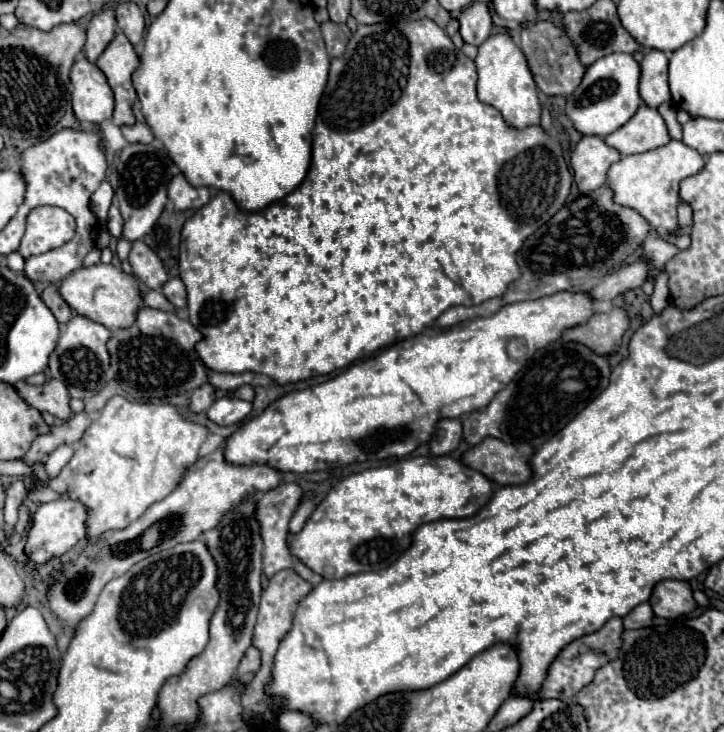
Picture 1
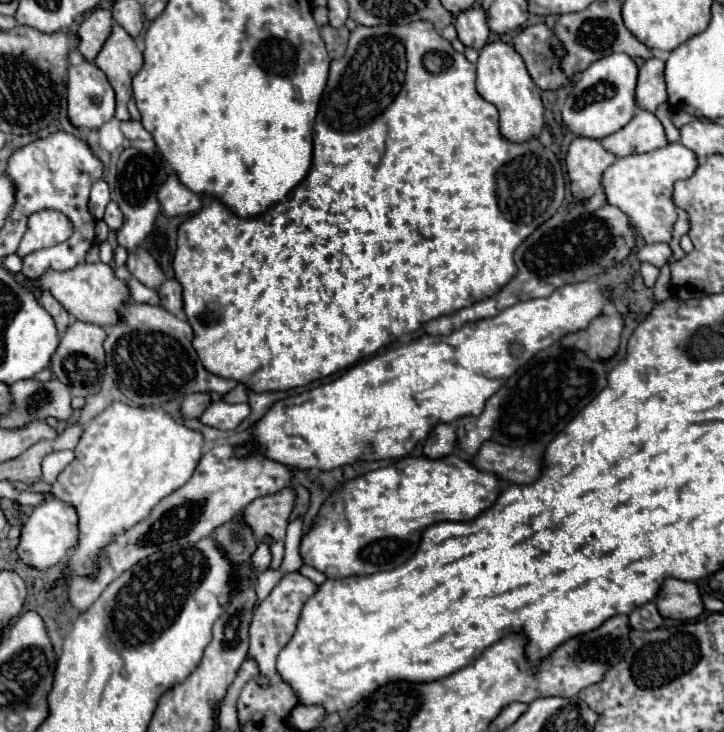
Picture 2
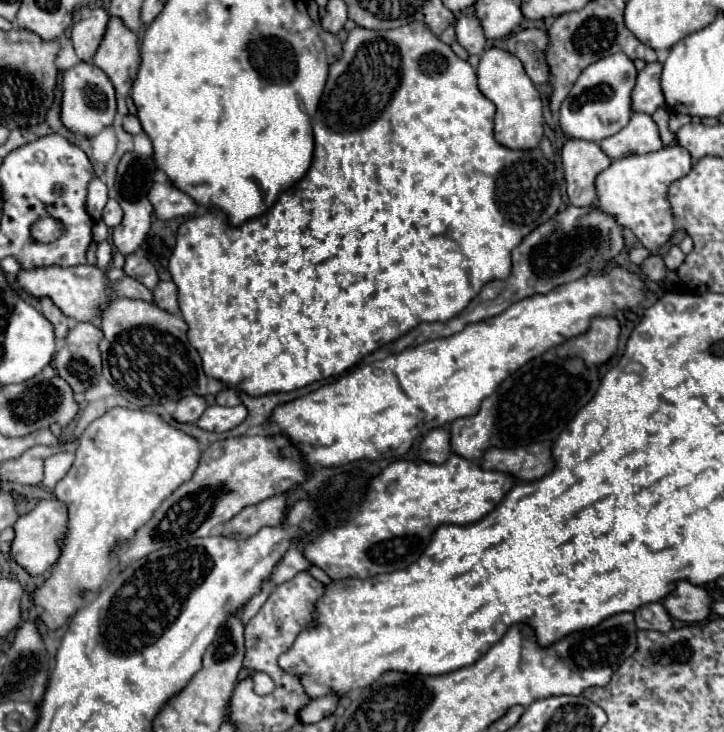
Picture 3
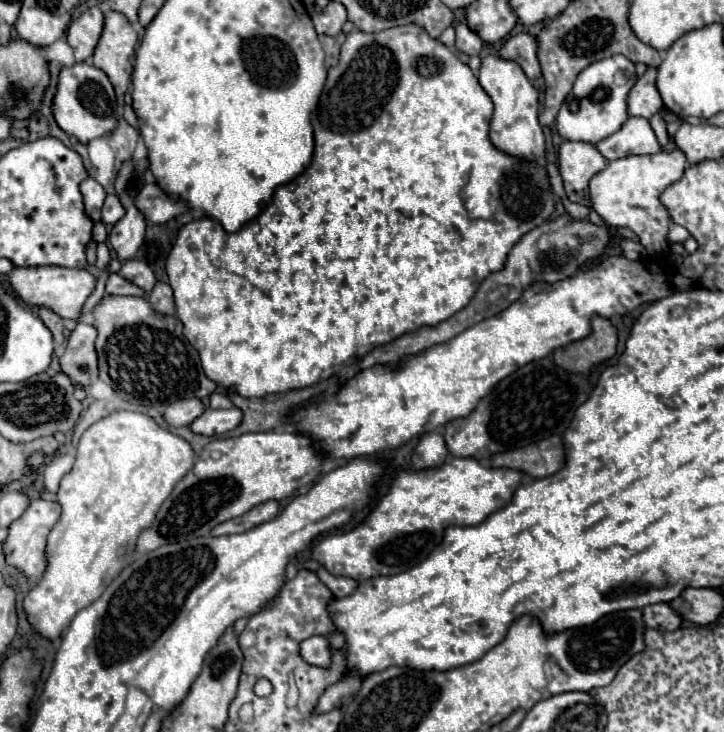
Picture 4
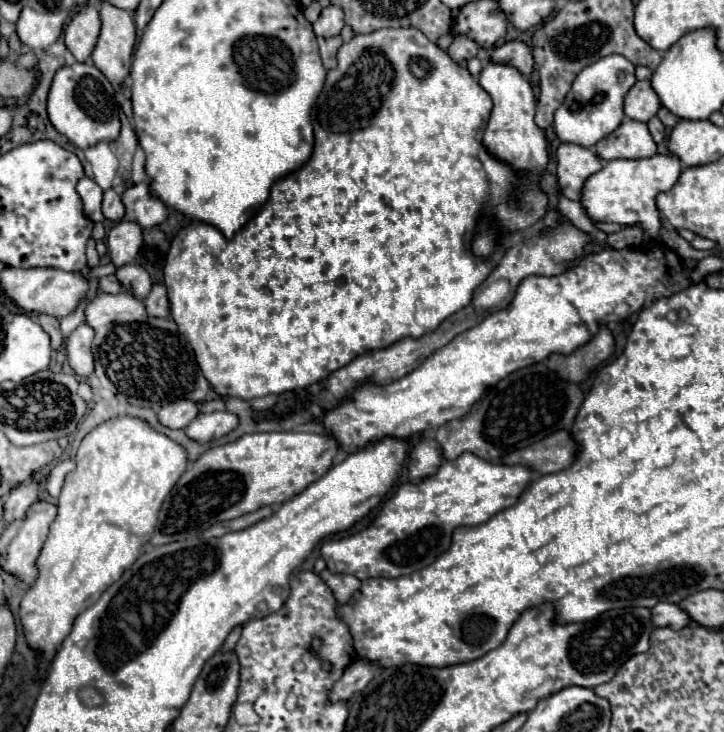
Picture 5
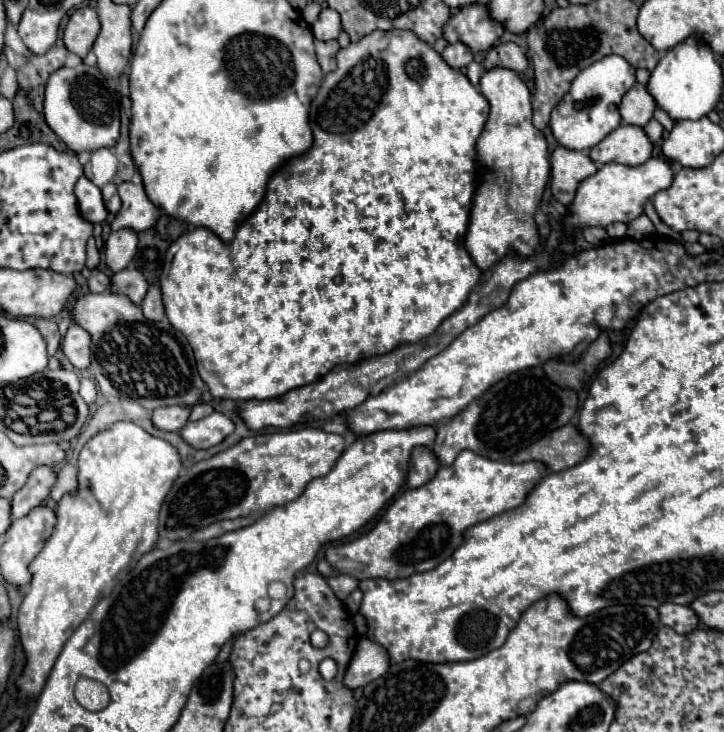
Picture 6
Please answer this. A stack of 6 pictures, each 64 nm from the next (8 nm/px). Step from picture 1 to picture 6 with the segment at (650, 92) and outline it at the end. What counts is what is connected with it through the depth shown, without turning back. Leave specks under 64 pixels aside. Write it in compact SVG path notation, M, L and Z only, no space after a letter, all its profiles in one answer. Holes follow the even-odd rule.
M636 82L624 94L622 106L620 106L622 120L626 124L636 124L636 126L648 124L648 120L654 116L654 110L656 110L656 100L648 92L646 84L640 84L640 82Z

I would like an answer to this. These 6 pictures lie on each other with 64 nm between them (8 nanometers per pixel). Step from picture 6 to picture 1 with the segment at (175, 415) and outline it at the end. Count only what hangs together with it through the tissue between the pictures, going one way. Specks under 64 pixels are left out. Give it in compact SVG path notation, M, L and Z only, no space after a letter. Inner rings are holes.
M204 384L190 394L190 410L204 412L214 404L214 400L216 400L216 388L212 388L212 384Z

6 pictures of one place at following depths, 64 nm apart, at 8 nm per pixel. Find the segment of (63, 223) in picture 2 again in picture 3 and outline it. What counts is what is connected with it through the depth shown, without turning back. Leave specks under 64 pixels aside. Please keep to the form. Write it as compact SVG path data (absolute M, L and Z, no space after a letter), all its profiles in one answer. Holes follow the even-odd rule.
M44 216L32 224L32 240L40 242L40 244L52 242L52 240L60 238L62 234L64 234L64 228L62 228L60 220L56 220L52 216Z

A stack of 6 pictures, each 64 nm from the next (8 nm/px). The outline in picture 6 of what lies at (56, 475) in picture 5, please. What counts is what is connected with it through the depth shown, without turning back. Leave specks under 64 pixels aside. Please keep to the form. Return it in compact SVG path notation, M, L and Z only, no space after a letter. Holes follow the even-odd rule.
M64 464L60 470L58 470L58 478L56 478L56 484L52 486L50 490L50 496L58 502L66 492L74 492L76 490L76 466L72 464Z

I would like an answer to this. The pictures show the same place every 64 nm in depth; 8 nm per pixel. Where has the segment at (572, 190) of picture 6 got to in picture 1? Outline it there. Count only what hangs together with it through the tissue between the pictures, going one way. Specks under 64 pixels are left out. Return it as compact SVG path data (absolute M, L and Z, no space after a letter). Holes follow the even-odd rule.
M584 136L572 150L572 170L574 180L580 188L580 194L594 192L596 188L606 184L606 174L610 164L622 158L616 148L604 144L600 136Z

